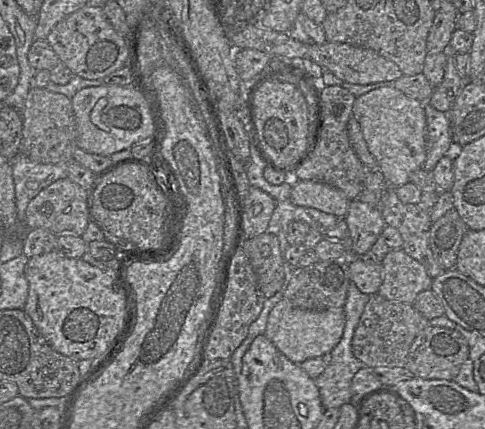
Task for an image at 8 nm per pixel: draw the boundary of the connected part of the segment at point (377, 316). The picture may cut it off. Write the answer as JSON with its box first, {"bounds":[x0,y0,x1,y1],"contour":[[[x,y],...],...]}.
{"bounds":[352,288,444,368],"contour":[[[431,288],[420,292],[413,304],[387,300],[379,294],[370,295],[364,311],[355,328],[352,339],[352,351],[354,356],[361,361],[366,368],[375,367],[404,367],[405,358],[415,337],[428,325],[429,320],[444,315],[444,308]]]}

